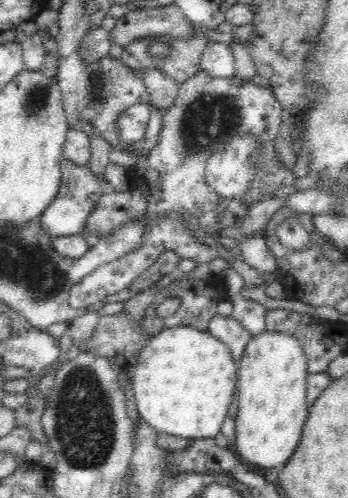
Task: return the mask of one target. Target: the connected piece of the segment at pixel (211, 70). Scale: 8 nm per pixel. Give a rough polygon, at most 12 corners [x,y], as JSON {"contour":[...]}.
{"contour":[[210,41],[199,67],[214,77],[235,77],[230,45]]}

